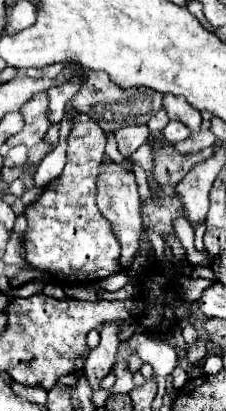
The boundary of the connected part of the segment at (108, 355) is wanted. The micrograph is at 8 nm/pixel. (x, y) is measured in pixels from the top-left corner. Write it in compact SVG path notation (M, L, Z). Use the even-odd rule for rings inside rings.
M104 324L104 330L100 332L100 344L90 350L84 364L84 374L92 390L98 390L102 378L112 370L118 346L120 346L118 328L114 324Z

